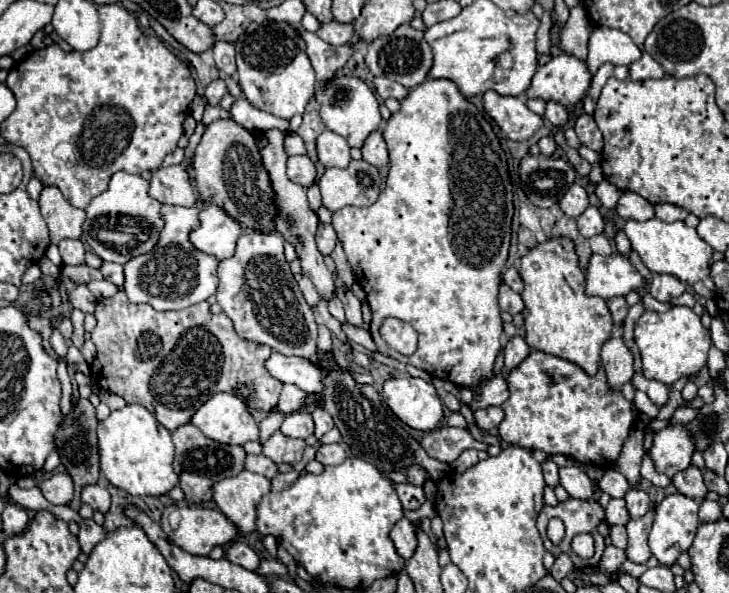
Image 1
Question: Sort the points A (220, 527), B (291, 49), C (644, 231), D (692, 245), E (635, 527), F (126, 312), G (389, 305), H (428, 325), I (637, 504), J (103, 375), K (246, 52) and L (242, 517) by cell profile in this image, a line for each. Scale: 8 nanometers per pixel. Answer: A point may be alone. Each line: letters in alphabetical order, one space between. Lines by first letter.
A
B K
C D
E
F J
G H
I
L

